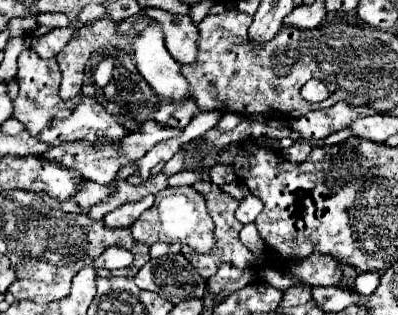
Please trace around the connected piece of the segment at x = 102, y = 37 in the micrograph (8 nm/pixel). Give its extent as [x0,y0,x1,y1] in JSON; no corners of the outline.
[56,16,154,100]

